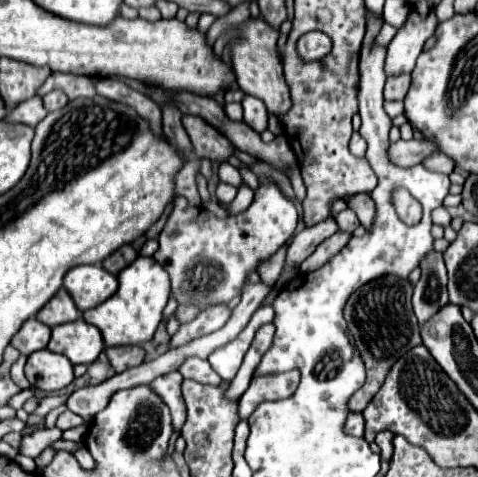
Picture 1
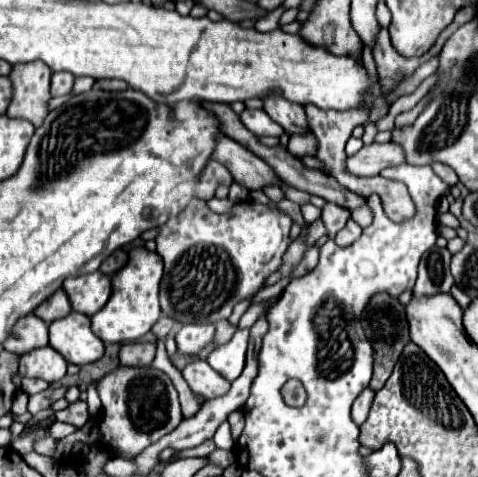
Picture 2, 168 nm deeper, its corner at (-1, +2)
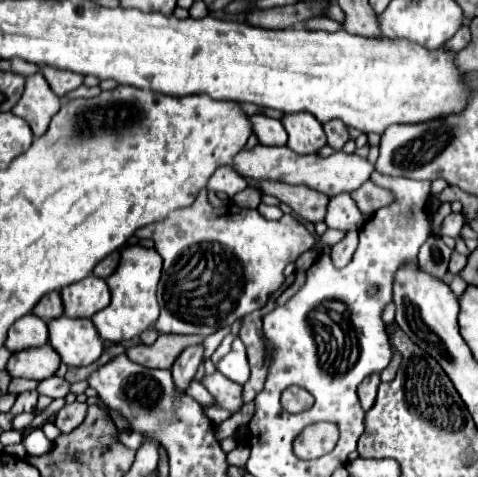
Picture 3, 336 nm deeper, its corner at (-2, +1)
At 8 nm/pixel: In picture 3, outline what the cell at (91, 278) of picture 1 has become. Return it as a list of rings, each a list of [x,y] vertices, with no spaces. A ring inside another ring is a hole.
[[[94,274],[76,284],[64,286],[60,296],[66,310],[64,314],[70,318],[92,318],[110,302],[110,290],[106,280]]]

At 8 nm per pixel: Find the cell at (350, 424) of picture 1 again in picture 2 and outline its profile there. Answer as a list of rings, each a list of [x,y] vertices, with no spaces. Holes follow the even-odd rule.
[[[367,387],[367,389],[363,389],[361,391],[361,395],[355,399],[355,403],[353,403],[353,421],[357,423],[357,425],[361,425],[365,419],[367,419],[367,413],[369,413],[369,407],[371,407],[371,403],[373,403],[373,395],[375,393],[371,393],[371,389]]]

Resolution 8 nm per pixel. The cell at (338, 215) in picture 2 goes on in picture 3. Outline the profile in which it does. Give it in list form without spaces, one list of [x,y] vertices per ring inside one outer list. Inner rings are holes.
[[[342,192],[342,194],[336,194],[330,198],[324,222],[328,228],[348,232],[348,230],[360,230],[364,224],[364,218],[362,218],[362,212],[358,210],[356,202],[350,198],[350,194]]]

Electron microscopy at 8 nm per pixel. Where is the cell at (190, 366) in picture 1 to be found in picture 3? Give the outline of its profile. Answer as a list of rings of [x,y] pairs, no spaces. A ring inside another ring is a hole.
[[[220,372],[214,374],[206,374],[202,380],[202,386],[214,396],[216,404],[220,408],[226,408],[230,412],[238,412],[242,402],[240,402],[240,384],[228,380],[226,376],[222,376]]]

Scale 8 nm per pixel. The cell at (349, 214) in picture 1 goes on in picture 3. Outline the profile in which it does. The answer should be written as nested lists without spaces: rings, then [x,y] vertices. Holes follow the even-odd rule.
[[[348,232],[338,244],[334,244],[332,246],[332,262],[336,264],[336,266],[342,266],[342,264],[348,264],[350,260],[352,260],[352,254],[354,254],[354,250],[356,250],[356,246],[358,246],[358,232]]]

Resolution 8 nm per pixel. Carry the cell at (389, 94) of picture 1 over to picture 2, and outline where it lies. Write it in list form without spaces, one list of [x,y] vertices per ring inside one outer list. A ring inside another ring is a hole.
[[[379,27],[379,35],[375,37],[375,51],[373,51],[373,59],[377,63],[377,71],[379,71],[379,77],[383,79],[383,85],[389,87],[393,83],[393,79],[397,75],[411,75],[419,63],[427,61],[431,55],[435,55],[435,51],[441,51],[441,47],[445,45],[445,41],[451,37],[453,33],[449,33],[449,27],[439,35],[437,43],[433,45],[433,49],[423,55],[423,57],[403,57],[399,55],[393,47],[391,47],[391,39],[387,35],[387,29],[385,27]]]

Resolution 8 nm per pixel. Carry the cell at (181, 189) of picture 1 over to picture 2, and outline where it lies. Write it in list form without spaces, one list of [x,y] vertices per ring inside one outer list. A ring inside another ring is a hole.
[[[209,161],[207,167],[205,167],[205,171],[203,171],[203,175],[201,175],[201,179],[199,179],[199,183],[197,183],[195,197],[207,201],[207,199],[215,197],[215,189],[219,185],[227,185],[229,187],[231,181],[233,181],[231,173],[227,169],[223,169],[221,163]]]

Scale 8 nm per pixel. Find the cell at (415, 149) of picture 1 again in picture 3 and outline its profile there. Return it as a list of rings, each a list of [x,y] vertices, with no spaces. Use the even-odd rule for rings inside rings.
[[[256,144],[252,150],[238,152],[234,156],[232,166],[240,176],[248,176],[256,180],[270,178],[270,180],[280,180],[286,184],[304,184],[326,196],[352,192],[354,188],[360,188],[366,180],[370,180],[370,174],[376,170],[376,166],[368,162],[368,158],[362,158],[358,154],[334,152],[332,156],[322,158],[318,154],[298,154],[290,150],[288,146],[262,146],[262,144]]]

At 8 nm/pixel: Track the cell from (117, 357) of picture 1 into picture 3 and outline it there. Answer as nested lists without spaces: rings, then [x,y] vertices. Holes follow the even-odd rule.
[[[162,334],[158,340],[150,346],[138,344],[126,350],[126,356],[142,364],[146,368],[172,368],[176,356],[192,344],[200,344],[204,338],[202,336],[180,336],[180,334]]]

